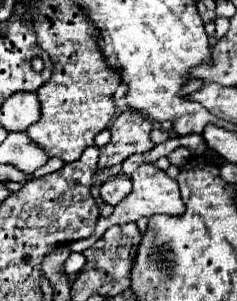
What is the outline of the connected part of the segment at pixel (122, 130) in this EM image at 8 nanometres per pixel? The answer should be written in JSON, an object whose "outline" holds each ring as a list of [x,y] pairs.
{"outline":[[[123,112],[111,124],[111,142],[101,148],[99,166],[121,164],[135,152],[149,152],[155,144],[149,138],[153,122],[139,112]]]}

